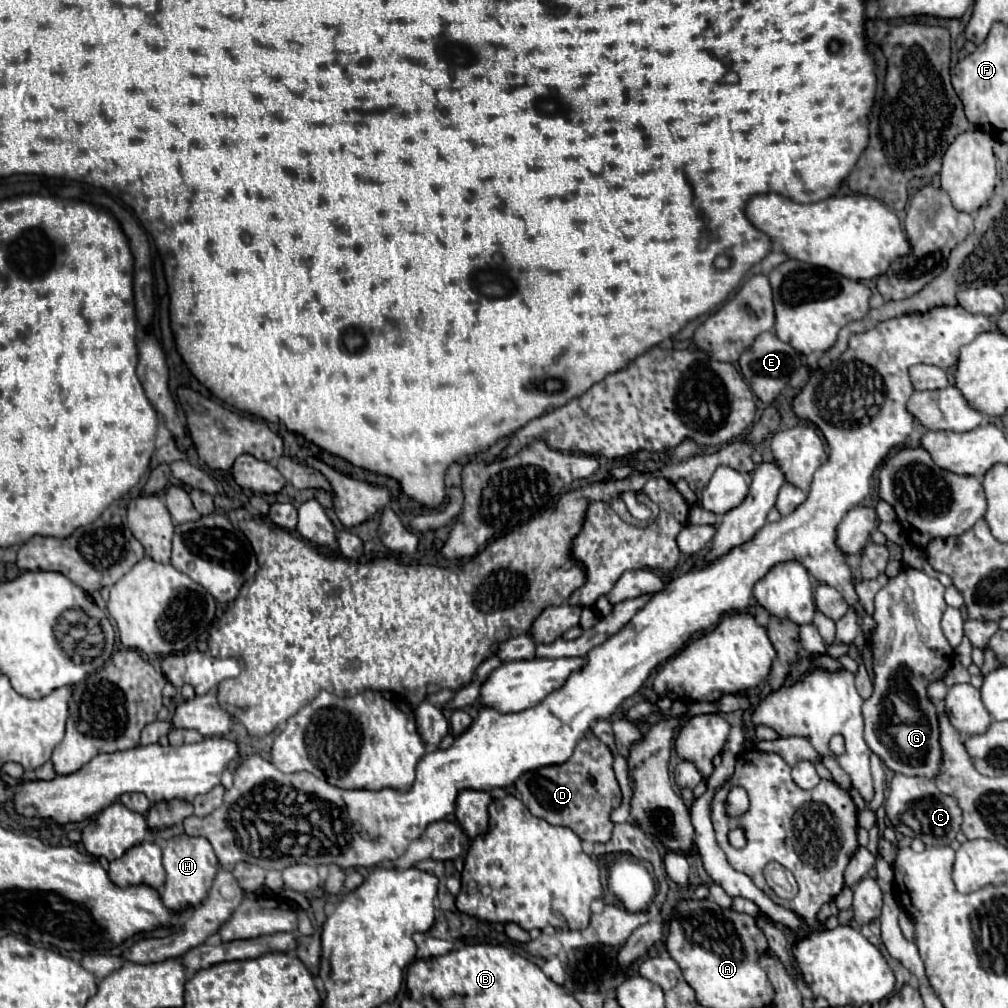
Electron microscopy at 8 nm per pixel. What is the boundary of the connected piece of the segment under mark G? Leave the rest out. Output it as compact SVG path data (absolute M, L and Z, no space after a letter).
M905 568L901 570L899 576L889 578L887 586L883 586L875 596L875 612L873 612L873 618L877 620L877 632L873 632L875 684L873 684L873 696L863 702L865 742L875 754L881 756L887 768L905 776L933 778L941 762L937 708L927 700L927 684L941 680L945 672L951 668L955 656L955 650L947 642L939 624L947 608L943 594L945 586L937 578L927 576L923 570L917 568Z

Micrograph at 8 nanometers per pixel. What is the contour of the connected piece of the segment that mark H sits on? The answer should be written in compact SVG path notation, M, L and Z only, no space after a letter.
M187 834L173 836L165 842L163 866L167 870L167 882L161 890L161 900L169 910L175 912L185 908L197 908L211 890L211 884L217 876L217 858L211 844L205 838L191 838Z

